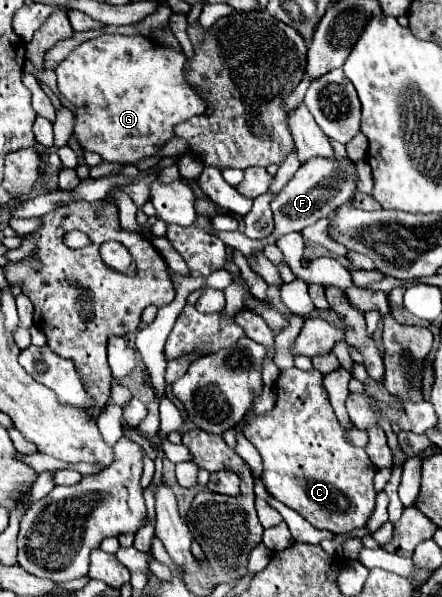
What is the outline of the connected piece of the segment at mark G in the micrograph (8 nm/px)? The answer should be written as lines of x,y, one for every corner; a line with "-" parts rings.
102,34
94,40
76,46
66,60
56,66
58,90
76,106
74,136
84,150
98,152
102,160
134,164
144,156
152,156
172,134
172,126
188,120
190,116
202,114
206,110
204,102
196,92
184,82
184,60
182,52
164,48
162,44
146,36
122,36
122,34

